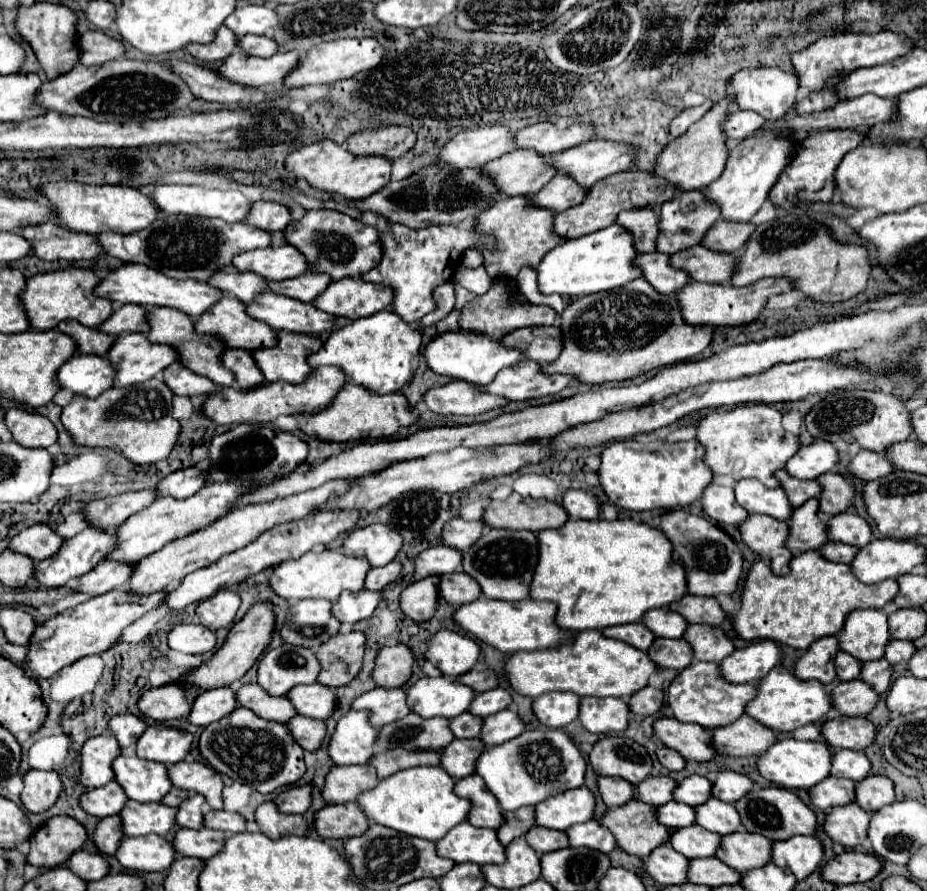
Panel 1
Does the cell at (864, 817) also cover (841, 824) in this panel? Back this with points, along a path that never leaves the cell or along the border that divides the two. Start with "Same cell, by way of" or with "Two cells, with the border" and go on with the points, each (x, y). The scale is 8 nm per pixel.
Same cell, by way of (850, 814)

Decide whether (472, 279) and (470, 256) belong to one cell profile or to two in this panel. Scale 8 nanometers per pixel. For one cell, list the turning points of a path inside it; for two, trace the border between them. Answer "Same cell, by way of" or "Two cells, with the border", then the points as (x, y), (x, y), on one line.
Two cells, with the border (460, 266), (464, 267), (465, 269), (476, 269), (482, 266)

